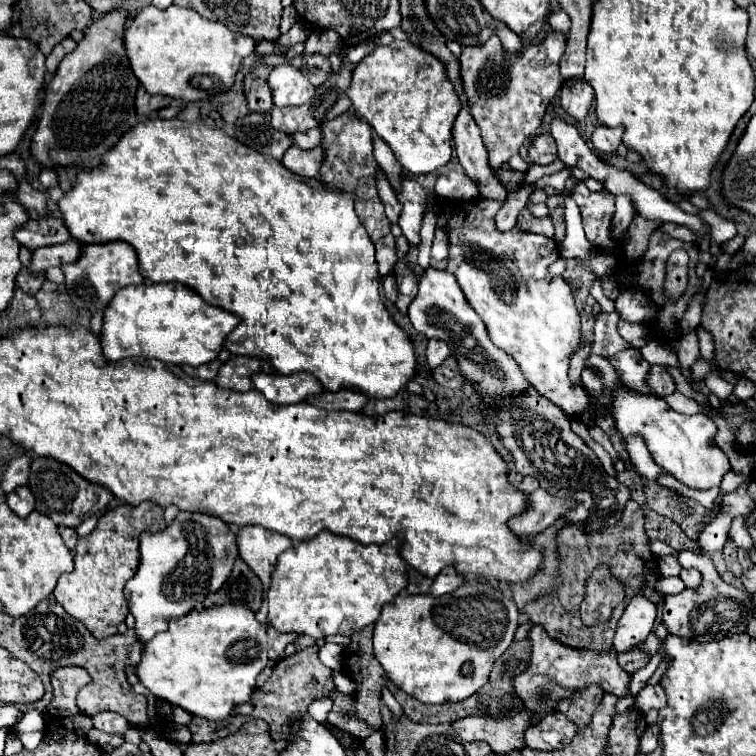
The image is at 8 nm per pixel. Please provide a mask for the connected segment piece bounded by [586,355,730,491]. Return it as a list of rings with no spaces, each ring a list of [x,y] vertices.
[[[592,355],[586,359],[586,365],[592,365],[598,369],[598,373],[604,377],[604,391],[614,391],[614,401],[612,401],[612,417],[616,421],[616,429],[622,437],[628,435],[642,435],[646,439],[646,445],[654,457],[654,461],[668,471],[674,479],[678,479],[682,485],[690,489],[710,489],[718,487],[722,477],[730,471],[728,457],[724,451],[716,445],[714,435],[716,435],[716,425],[704,415],[682,415],[674,411],[662,397],[652,397],[652,395],[638,395],[632,393],[624,387],[618,385],[618,375],[614,367],[598,355]]]

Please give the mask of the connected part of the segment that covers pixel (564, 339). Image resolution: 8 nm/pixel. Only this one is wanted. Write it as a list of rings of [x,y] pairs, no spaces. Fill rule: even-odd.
[[[402,179],[398,201],[402,203],[398,225],[402,227],[410,245],[418,245],[418,231],[424,211],[432,207],[436,213],[452,207],[448,227],[478,227],[470,229],[470,233],[480,235],[468,235],[466,239],[450,243],[446,271],[458,279],[458,285],[462,287],[468,303],[484,321],[492,343],[518,363],[530,385],[542,397],[556,403],[570,419],[580,417],[582,385],[572,385],[568,377],[570,359],[574,351],[584,345],[580,337],[580,313],[574,303],[570,285],[562,277],[552,277],[548,273],[548,265],[560,259],[554,239],[528,235],[524,231],[516,231],[516,227],[500,233],[494,225],[494,215],[498,213],[500,203],[490,203],[480,197],[458,205],[442,203],[434,199],[416,179]]]

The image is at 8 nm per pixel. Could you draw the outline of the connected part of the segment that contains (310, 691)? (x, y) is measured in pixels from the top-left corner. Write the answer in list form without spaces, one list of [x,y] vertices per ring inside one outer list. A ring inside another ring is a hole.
[[[312,645],[276,663],[270,679],[252,693],[252,701],[250,701],[254,707],[252,717],[266,721],[270,725],[274,739],[288,739],[292,735],[292,731],[288,729],[288,717],[292,713],[304,713],[314,699],[326,695],[330,689],[334,689],[332,671],[320,663],[318,647]]]

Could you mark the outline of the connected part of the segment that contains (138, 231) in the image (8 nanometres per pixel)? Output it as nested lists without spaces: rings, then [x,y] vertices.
[[[148,119],[144,123],[138,123],[136,127],[132,127],[132,131],[128,131],[128,135],[124,135],[124,139],[120,139],[120,143],[116,143],[116,147],[112,147],[112,151],[108,151],[108,155],[102,157],[100,167],[78,173],[78,181],[74,189],[64,193],[58,205],[76,241],[82,241],[82,243],[106,243],[116,239],[126,241],[134,247],[138,255],[140,275],[146,281],[184,283],[186,287],[192,287],[194,291],[198,291],[206,299],[206,303],[222,307],[230,313],[236,313],[240,317],[240,323],[224,339],[224,349],[228,349],[230,353],[268,359],[280,375],[306,371],[314,375],[322,383],[322,387],[328,391],[340,391],[348,387],[352,391],[364,393],[370,399],[394,397],[416,375],[414,345],[410,341],[410,335],[394,323],[394,319],[390,317],[380,297],[380,275],[378,275],[378,263],[374,257],[376,249],[354,211],[352,195],[344,195],[342,191],[328,191],[324,183],[320,183],[318,179],[302,177],[288,171],[280,161],[268,159],[268,155],[260,155],[258,151],[244,147],[240,141],[228,137],[220,129],[210,129],[200,123],[186,123],[178,119],[166,119],[166,121]]]

